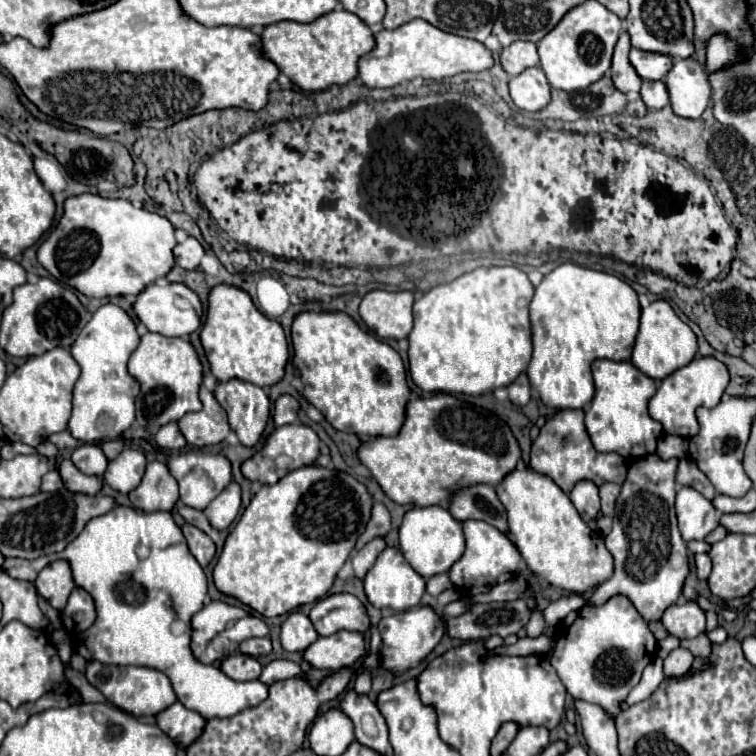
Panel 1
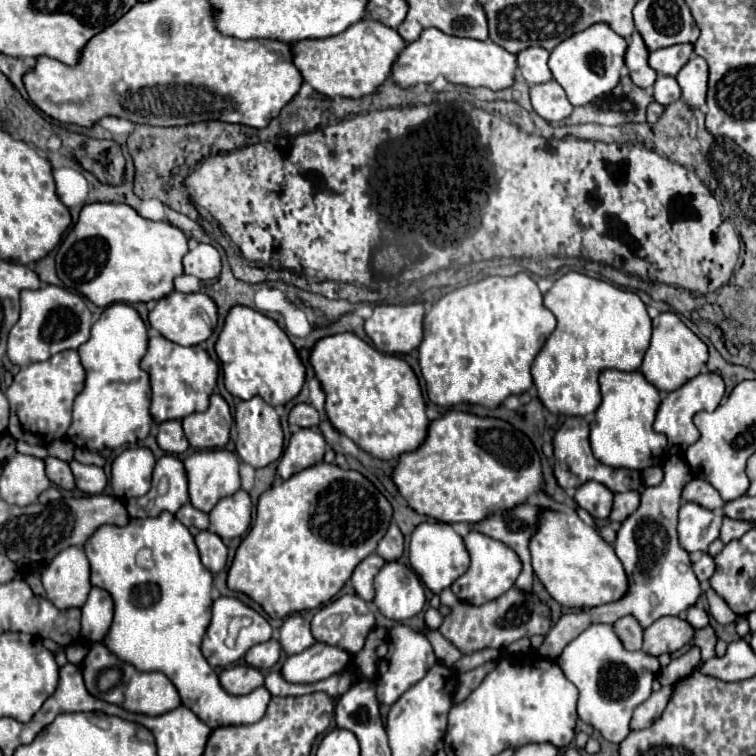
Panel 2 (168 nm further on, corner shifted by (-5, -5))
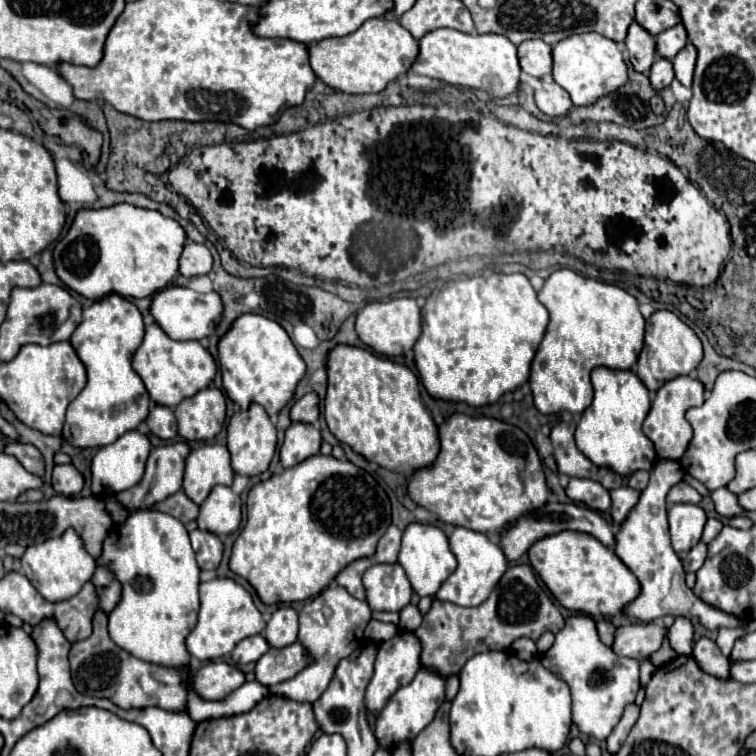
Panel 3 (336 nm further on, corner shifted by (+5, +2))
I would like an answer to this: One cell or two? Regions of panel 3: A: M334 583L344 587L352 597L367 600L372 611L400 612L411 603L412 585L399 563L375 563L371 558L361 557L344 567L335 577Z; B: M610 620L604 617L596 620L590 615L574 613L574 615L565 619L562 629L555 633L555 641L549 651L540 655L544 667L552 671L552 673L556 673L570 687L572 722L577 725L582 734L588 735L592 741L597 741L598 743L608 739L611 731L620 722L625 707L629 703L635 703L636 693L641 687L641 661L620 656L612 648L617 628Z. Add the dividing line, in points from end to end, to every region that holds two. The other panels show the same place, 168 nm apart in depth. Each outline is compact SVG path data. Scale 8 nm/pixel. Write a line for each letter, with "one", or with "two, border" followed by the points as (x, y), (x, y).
A: two, border (372, 561), (362, 574), (362, 583), (367, 599)
B: two, border (597, 620), (597, 635), (605, 644), (611, 646)

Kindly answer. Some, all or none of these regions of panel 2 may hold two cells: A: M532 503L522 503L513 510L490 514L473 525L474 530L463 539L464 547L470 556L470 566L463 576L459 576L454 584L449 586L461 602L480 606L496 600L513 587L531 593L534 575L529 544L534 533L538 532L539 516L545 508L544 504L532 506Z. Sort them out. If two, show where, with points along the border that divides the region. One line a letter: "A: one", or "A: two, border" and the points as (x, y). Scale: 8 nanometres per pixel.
A: two, border (474, 529), (505, 543), (521, 561), (521, 569), (515, 580), (515, 586)

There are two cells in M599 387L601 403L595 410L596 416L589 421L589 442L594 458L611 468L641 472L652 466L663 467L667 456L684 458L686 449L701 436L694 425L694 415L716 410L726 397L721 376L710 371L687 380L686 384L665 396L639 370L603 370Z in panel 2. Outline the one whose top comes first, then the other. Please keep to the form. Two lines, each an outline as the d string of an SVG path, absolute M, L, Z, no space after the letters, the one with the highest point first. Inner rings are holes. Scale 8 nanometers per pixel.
M607 369L599 377L601 403L589 421L589 442L594 458L611 468L627 468L643 472L652 466L665 464L666 436L656 432L653 422L662 395L641 371L626 372Z
M710 371L698 374L692 380L687 380L686 384L680 386L680 388L662 396L653 428L656 432L666 436L666 456L674 455L684 458L686 449L697 442L701 436L700 431L694 425L694 415L702 411L712 412L716 410L725 397L724 381L722 381L721 376Z

